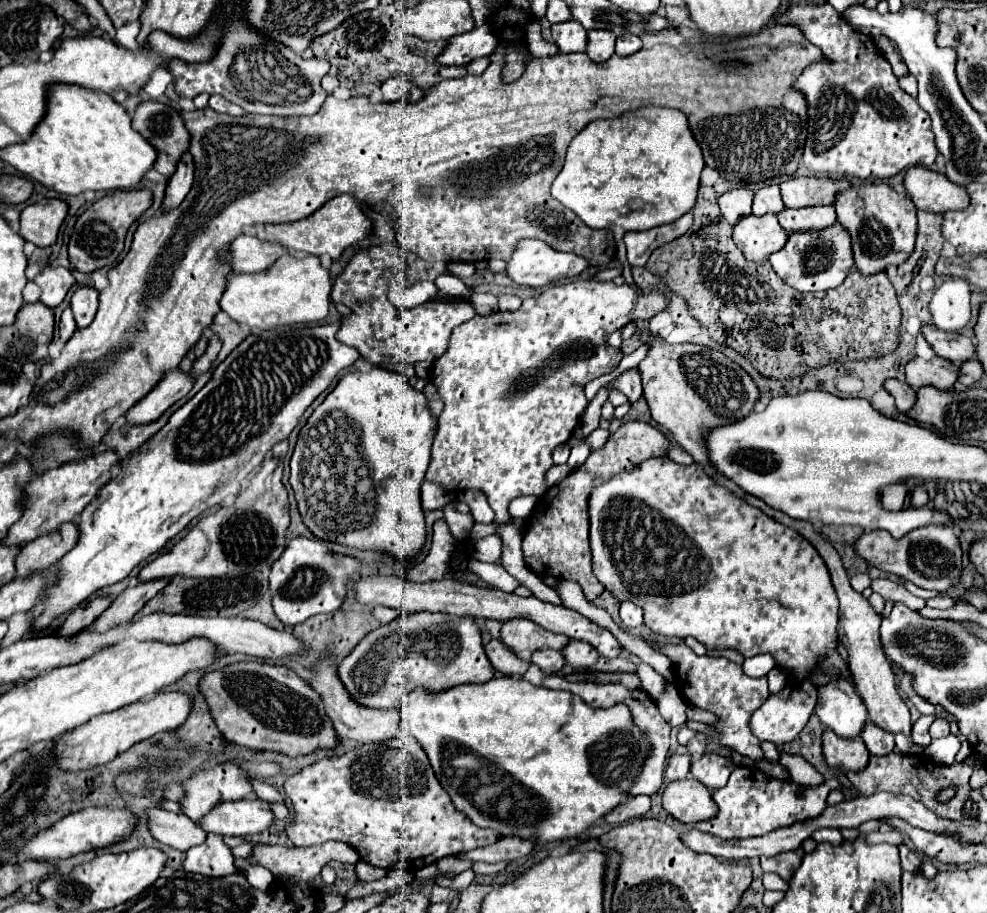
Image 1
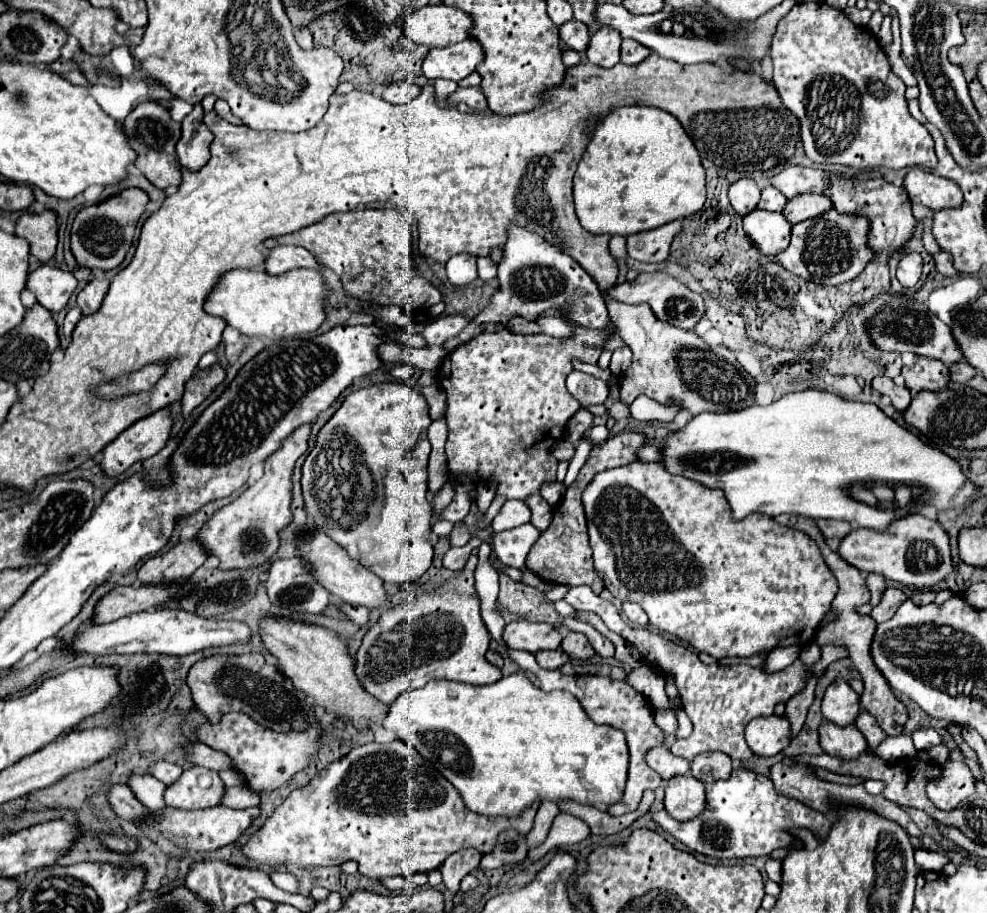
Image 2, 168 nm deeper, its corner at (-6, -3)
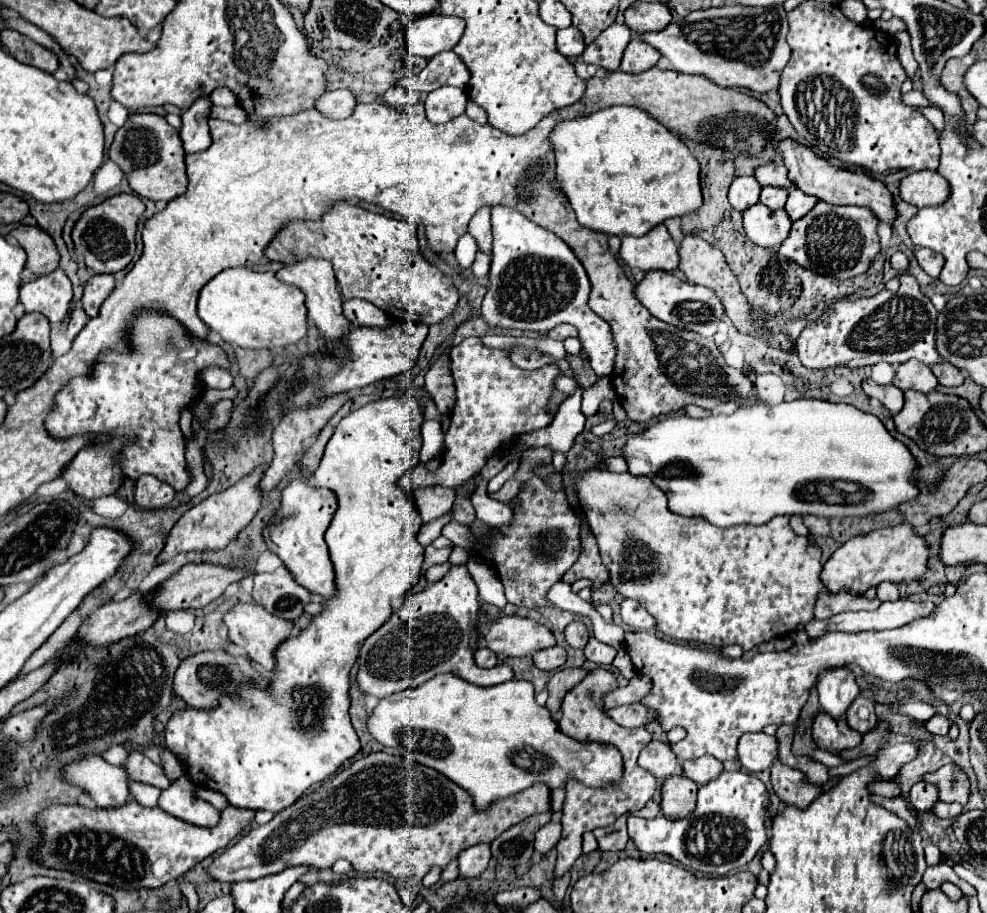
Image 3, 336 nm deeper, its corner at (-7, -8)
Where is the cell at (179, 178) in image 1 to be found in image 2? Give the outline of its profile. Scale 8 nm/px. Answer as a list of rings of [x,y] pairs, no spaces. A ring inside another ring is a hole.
[[[200,104],[182,120],[182,138],[176,144],[176,154],[180,166],[188,170],[200,170],[208,160],[208,146],[212,142],[212,132],[202,122],[204,110]]]

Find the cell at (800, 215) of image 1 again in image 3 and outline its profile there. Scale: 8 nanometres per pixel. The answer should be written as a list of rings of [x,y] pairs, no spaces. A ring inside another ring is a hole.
[[[793,189],[793,191],[789,193],[789,199],[787,199],[787,205],[785,205],[785,211],[787,211],[787,215],[789,215],[791,221],[797,221],[797,219],[805,217],[805,215],[807,215],[817,203],[819,203],[817,197],[807,195],[807,193],[799,191],[799,189]]]

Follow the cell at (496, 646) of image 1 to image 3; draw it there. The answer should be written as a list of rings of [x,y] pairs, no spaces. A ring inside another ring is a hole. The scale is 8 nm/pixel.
[[[479,647],[479,649],[475,651],[475,663],[481,665],[481,667],[485,667],[485,669],[491,669],[491,667],[495,667],[499,661],[497,661],[497,655],[495,655],[491,649]]]

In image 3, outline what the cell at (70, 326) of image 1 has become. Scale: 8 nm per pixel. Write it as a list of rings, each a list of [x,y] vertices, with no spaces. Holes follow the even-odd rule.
[[[75,307],[73,309],[73,313],[71,313],[71,319],[69,319],[69,325],[67,325],[67,339],[69,341],[73,341],[75,339],[75,335],[85,327],[85,323],[89,321],[89,317],[85,315],[85,311],[83,311],[83,307]]]

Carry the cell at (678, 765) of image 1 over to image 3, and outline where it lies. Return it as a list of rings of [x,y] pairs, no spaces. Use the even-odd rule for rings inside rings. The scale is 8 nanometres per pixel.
[[[651,741],[639,755],[639,765],[653,773],[657,779],[667,779],[671,775],[681,775],[683,767],[677,763],[667,743]]]

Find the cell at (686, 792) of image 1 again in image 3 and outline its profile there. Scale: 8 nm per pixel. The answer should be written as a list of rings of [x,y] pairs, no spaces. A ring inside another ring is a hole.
[[[685,775],[665,779],[661,787],[661,811],[667,819],[687,817],[697,803],[697,783]]]

